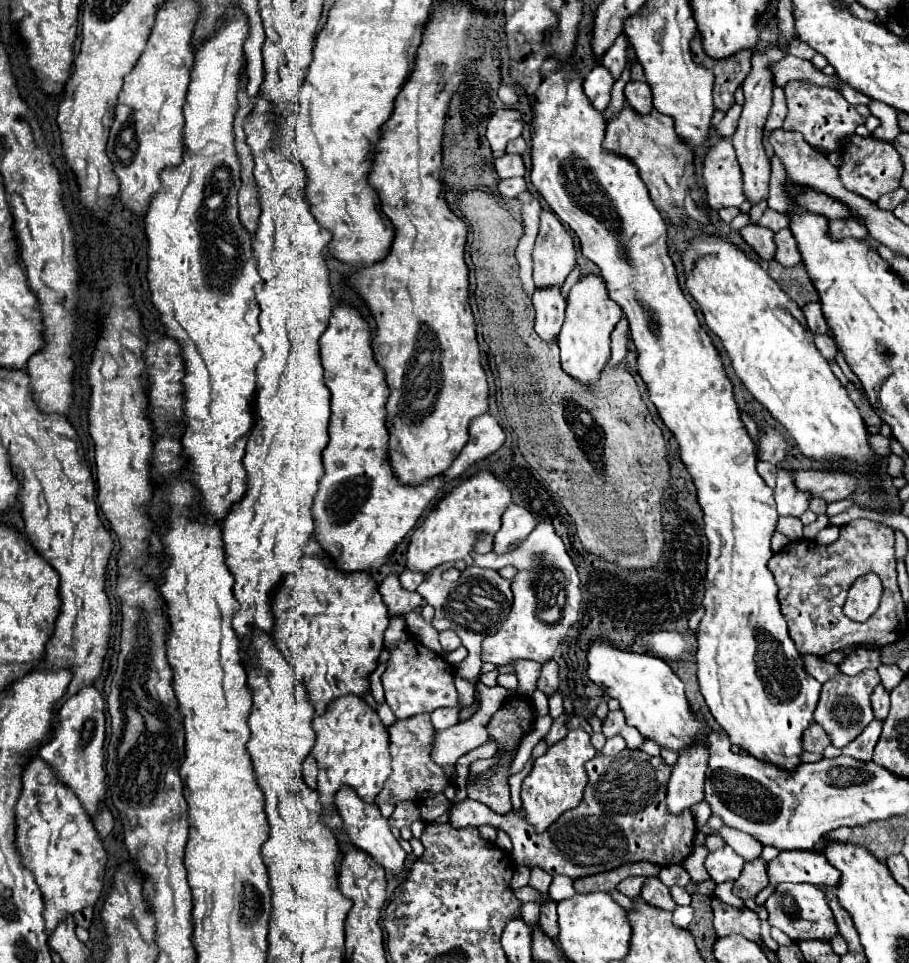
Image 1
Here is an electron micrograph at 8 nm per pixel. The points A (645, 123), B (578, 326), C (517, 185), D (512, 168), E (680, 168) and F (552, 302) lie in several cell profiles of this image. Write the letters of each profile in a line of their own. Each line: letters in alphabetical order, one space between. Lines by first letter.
A E
B
C
D
F

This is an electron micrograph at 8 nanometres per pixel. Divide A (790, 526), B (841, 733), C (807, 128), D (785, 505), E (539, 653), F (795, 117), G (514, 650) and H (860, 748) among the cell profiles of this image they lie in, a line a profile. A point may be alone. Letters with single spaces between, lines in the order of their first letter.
A
B
C F
D
E G
H

